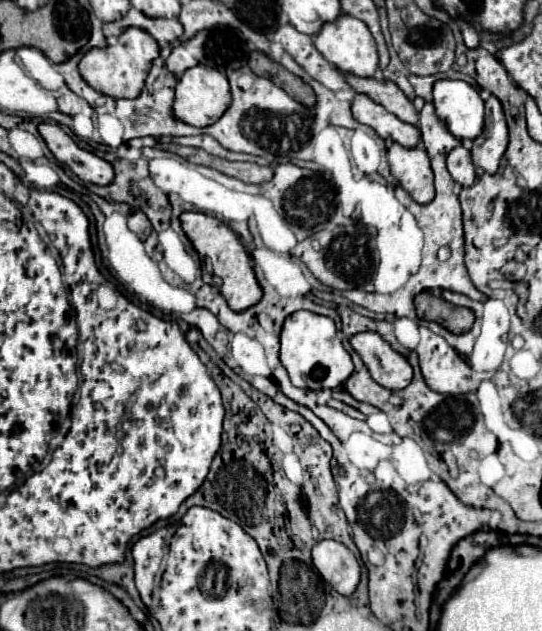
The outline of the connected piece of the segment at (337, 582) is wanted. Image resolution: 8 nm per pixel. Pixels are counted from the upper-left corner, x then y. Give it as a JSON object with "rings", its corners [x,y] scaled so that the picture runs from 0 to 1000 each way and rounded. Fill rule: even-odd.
{"rings":[[[594,854],[576,870],[579,899],[627,943],[649,943],[664,921],[664,895],[653,876],[613,854]]]}

